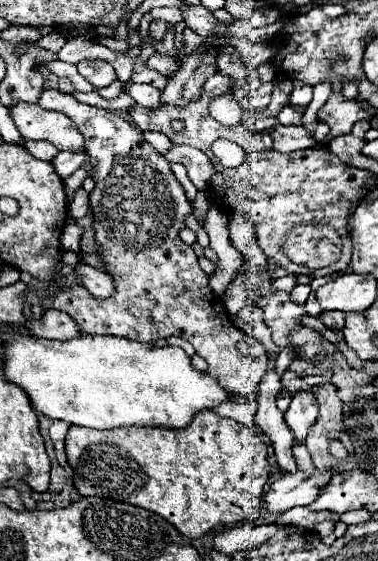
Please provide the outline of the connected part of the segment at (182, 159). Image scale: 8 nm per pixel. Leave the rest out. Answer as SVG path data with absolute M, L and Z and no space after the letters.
M172 145L166 153L162 153L170 163L182 163L188 171L190 181L198 187L198 189L206 189L208 181L214 173L214 165L210 163L210 159L198 151L196 147L190 145Z

